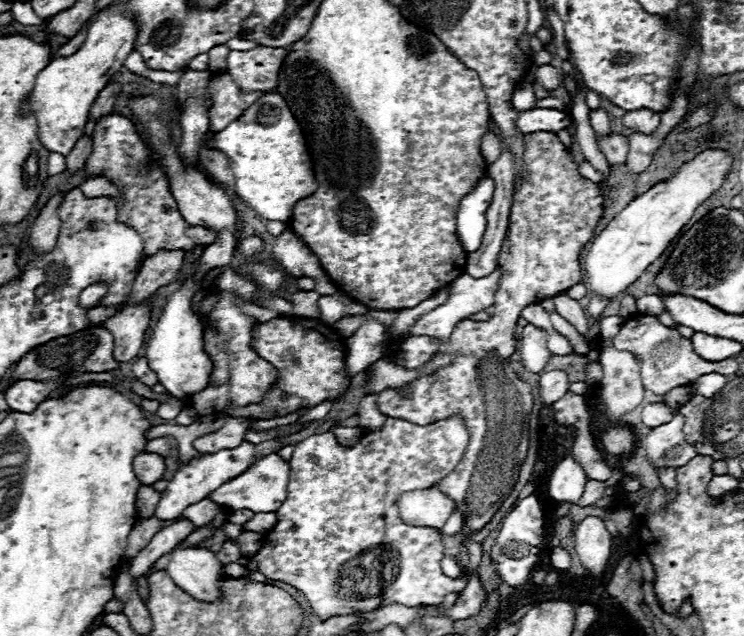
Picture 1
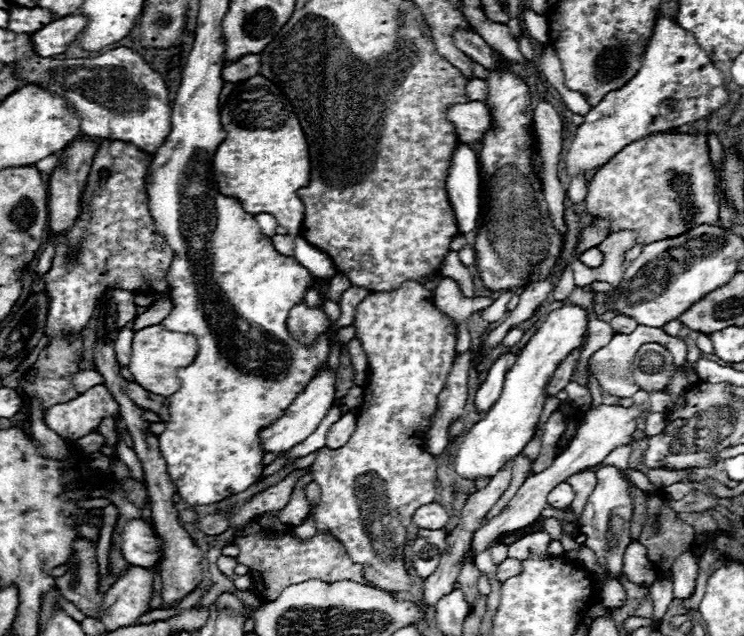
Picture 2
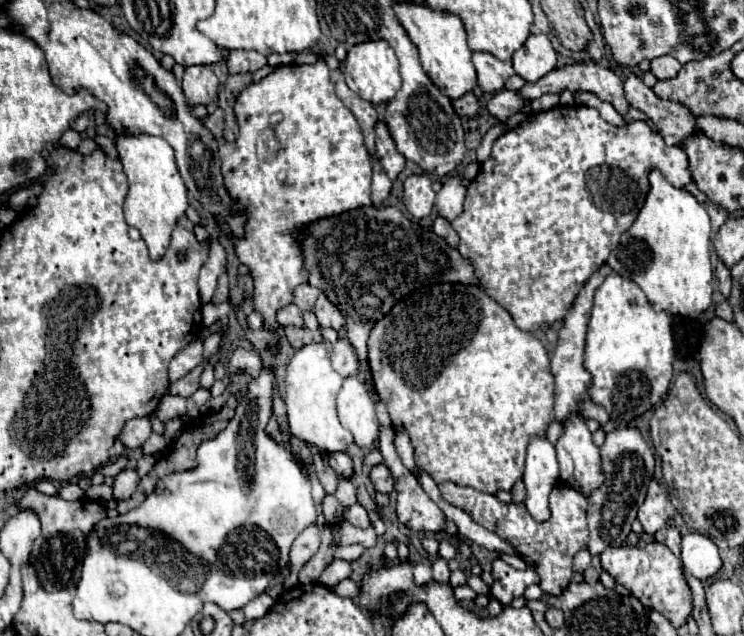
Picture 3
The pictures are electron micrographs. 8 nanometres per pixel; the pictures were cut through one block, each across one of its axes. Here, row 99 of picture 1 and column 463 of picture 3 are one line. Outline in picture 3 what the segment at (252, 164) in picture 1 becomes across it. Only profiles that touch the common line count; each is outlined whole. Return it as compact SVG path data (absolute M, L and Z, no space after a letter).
M392 206L356 208L340 216L318 220L306 232L302 248L304 248L304 266L310 272L308 282L320 288L328 296L328 300L340 308L340 312L346 318L348 340L352 342L360 360L366 360L366 340L370 328L410 290L434 282L462 282L462 284L478 282L472 264L466 258L462 258L458 250L450 248L432 230L410 222L398 208Z

